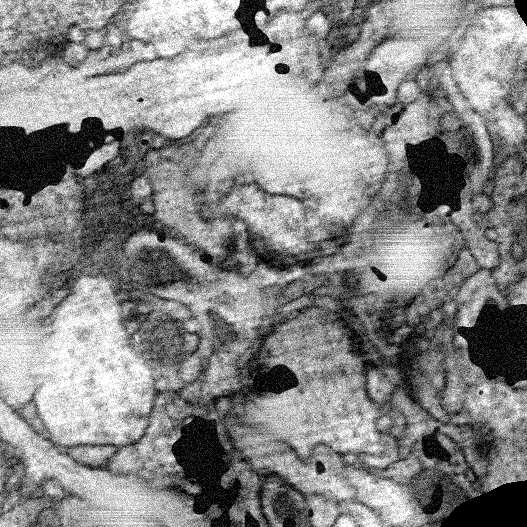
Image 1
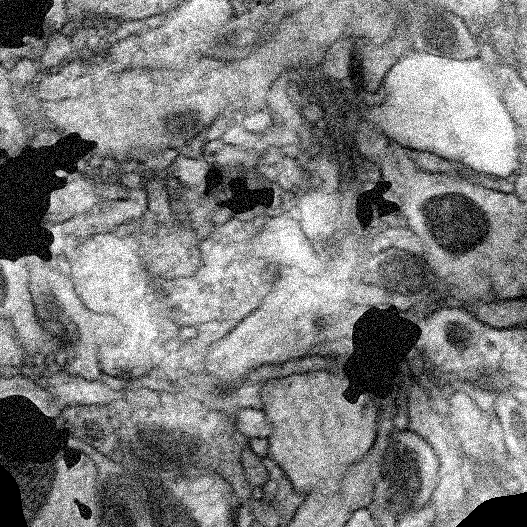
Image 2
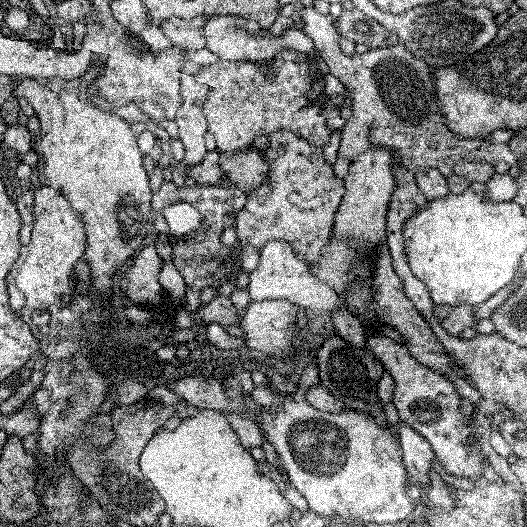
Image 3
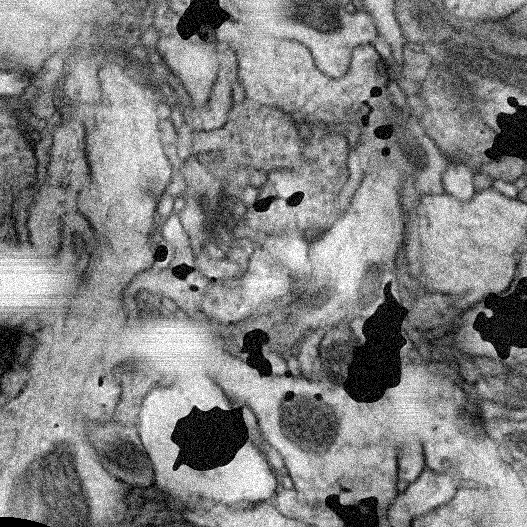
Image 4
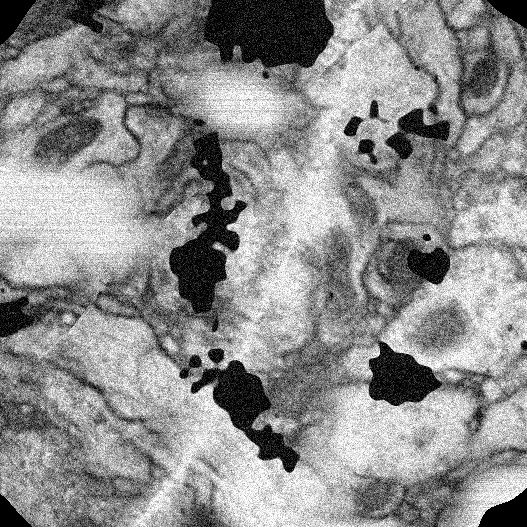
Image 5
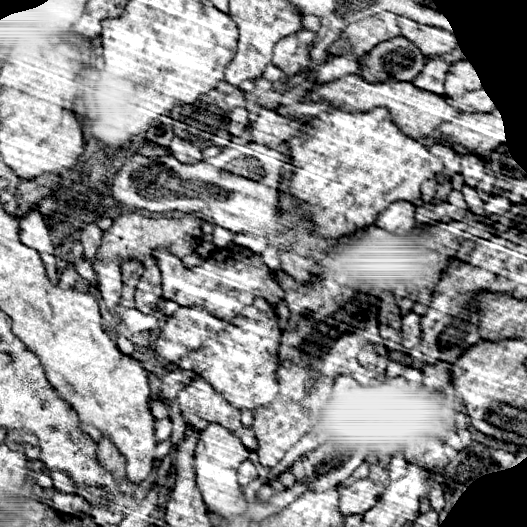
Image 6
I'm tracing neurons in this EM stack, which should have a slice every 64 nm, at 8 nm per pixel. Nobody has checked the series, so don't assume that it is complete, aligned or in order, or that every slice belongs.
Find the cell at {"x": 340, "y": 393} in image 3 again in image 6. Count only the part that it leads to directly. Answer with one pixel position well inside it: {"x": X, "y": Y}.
{"x": 205, "y": 121}

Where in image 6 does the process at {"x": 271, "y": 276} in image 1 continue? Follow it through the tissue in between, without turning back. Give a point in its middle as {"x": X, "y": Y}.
{"x": 250, "y": 241}

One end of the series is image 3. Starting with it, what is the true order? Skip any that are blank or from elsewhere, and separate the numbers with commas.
3, 2, 4, 5, 6, 1

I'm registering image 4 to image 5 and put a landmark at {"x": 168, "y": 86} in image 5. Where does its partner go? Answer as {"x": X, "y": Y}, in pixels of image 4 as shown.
{"x": 410, "y": 65}

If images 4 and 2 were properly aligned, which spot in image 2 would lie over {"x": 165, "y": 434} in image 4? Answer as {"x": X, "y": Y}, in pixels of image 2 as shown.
{"x": 431, "y": 80}

